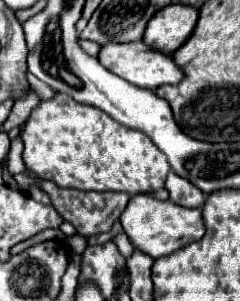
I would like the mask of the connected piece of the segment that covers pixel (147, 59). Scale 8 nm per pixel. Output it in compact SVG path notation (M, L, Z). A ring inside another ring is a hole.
M129 42L129 44L107 44L99 52L99 62L107 66L113 74L121 76L123 80L139 86L139 88L159 88L163 84L179 84L183 80L183 70L175 64L171 54L163 54L147 46L145 42Z

